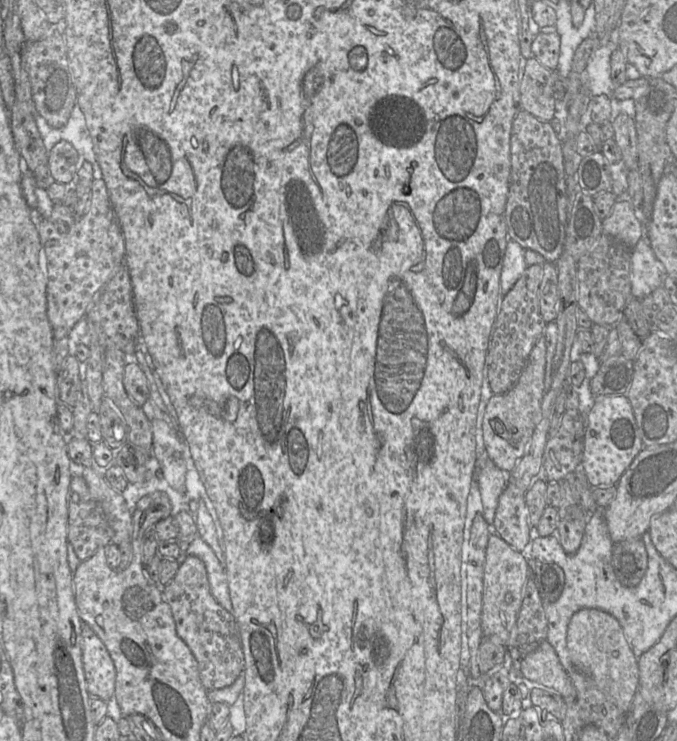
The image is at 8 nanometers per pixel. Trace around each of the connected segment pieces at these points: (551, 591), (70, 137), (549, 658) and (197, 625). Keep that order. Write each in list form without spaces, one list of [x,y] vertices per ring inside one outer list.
[[[529,562],[542,601],[555,602],[560,597],[565,584],[563,569],[555,563]]]
[[[77,103],[74,105],[67,123],[60,129],[61,140],[70,142],[83,160],[90,164],[99,164],[84,115]]]
[[[544,640],[536,649],[526,654],[520,660],[521,675],[537,684],[558,692],[565,702],[573,702],[576,691],[563,668],[555,649]]]
[[[187,556],[172,580],[162,587],[162,599],[171,608],[177,635],[186,643],[198,663],[202,685],[207,691],[234,683],[244,669],[244,654],[233,615],[210,592],[206,568],[201,559]]]

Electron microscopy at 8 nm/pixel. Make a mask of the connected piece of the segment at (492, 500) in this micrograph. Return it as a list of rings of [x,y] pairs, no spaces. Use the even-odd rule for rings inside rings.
[[[487,458],[476,475],[483,505],[482,515],[489,525],[493,524],[499,497],[508,484],[508,473]]]

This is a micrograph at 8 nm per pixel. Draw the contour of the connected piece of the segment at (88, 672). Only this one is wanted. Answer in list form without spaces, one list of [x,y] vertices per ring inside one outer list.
[[[86,623],[81,628],[81,650],[87,691],[108,701],[115,691],[115,666],[104,643]]]

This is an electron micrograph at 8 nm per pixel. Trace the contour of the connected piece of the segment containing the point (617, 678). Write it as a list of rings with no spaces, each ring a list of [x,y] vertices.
[[[596,608],[579,610],[572,616],[568,625],[567,649],[574,667],[606,694],[621,712],[628,713],[635,693],[639,688],[638,657],[634,655],[617,619],[611,614]]]

